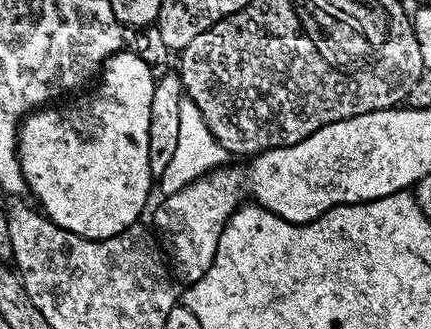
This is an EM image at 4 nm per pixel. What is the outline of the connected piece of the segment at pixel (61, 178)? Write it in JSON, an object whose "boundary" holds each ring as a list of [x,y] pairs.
{"boundary":[[[124,49],[107,59],[94,84],[95,92],[88,99],[48,105],[24,120],[17,144],[23,180],[27,182],[28,190],[39,198],[42,214],[61,229],[89,239],[103,239],[113,237],[143,219],[153,182],[149,169],[149,117],[156,82],[153,68],[132,49]]]}

